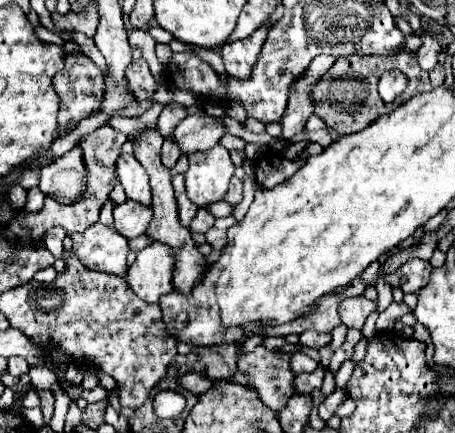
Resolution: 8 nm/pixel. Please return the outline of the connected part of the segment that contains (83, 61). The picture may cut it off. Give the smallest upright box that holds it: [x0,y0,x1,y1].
[53,54,105,134]

